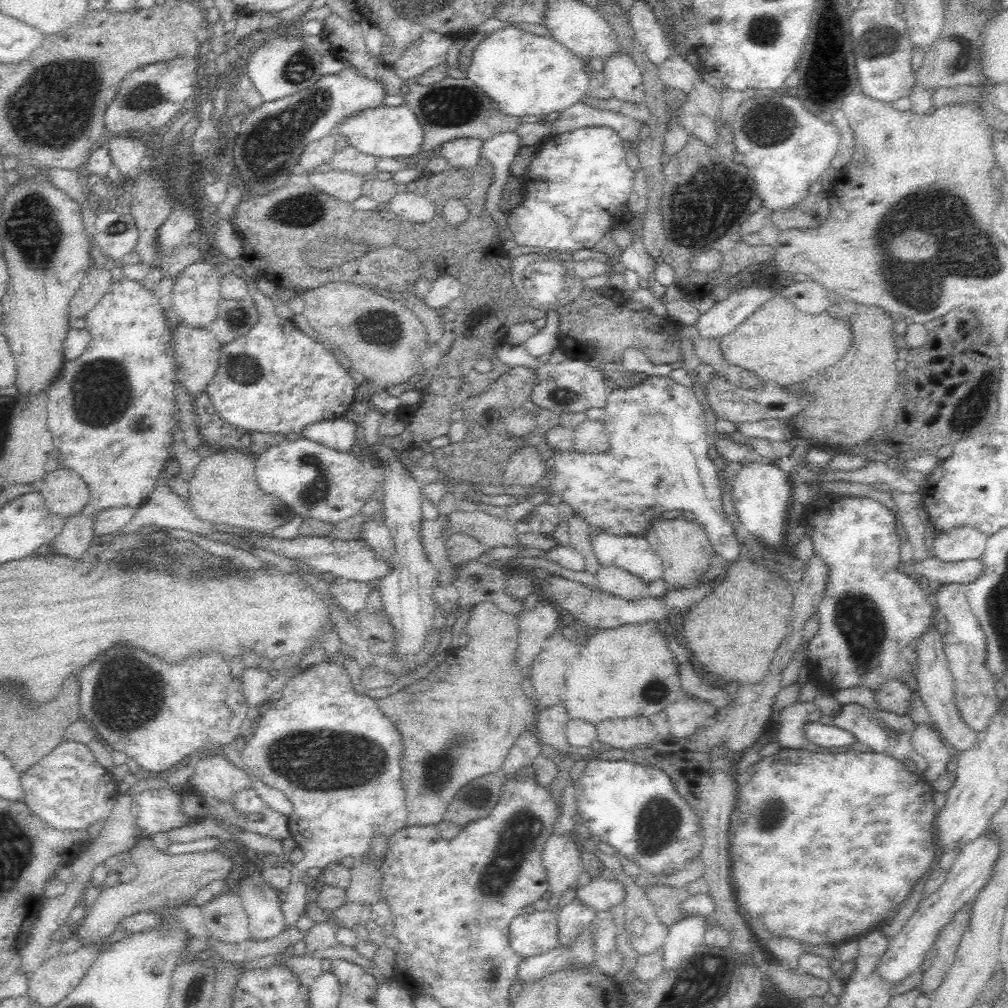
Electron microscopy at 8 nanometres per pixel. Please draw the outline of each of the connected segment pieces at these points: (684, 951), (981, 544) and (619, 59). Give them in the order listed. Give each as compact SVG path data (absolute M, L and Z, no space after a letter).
M690 915L668 927L666 944L661 948L663 973L680 968L684 960L693 956L695 948L703 944L705 922L704 915Z
M963 524L948 532L935 534L934 557L948 562L978 559L984 552L987 536L972 525Z
M623 51L622 54L610 56L604 60L605 84L610 89L612 97L621 103L643 104L645 102L645 90L641 81L641 72L631 57Z

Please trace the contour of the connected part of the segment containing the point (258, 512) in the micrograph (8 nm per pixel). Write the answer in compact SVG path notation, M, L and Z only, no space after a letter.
M214 449L211 455L202 458L195 466L192 478L187 482L186 506L196 518L215 525L218 528L238 531L241 528L251 532L270 534L278 526L290 521L294 516L291 510L279 499L270 494L264 494L254 478L255 455L244 452L228 452L228 450Z

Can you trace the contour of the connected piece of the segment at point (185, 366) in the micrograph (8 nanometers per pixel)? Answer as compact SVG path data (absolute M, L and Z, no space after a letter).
M181 322L175 326L171 333L172 338L170 343L173 350L177 382L180 382L193 396L197 393L204 393L208 381L216 372L222 345L217 341L217 338L204 327L190 326Z

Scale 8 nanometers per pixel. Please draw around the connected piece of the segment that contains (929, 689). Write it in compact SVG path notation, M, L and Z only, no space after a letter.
M934 622L929 632L925 633L925 636L922 638L917 654L919 655L919 668L917 669L918 693L927 711L930 713L931 720L936 724L937 730L941 732L941 736L952 745L952 750L958 752L969 750L976 743L977 732L973 731L964 722L958 710L958 705L954 701L956 684L947 666L943 638L936 630L936 624Z

